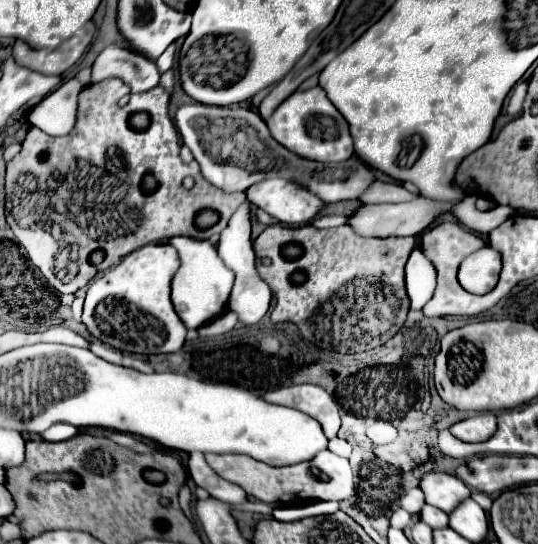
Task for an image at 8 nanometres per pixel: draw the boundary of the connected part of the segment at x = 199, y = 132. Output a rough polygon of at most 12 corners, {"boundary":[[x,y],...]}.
{"boundary":[[184,105],[176,123],[224,193],[294,179],[328,203],[376,181],[356,157],[306,161],[250,107]]}

